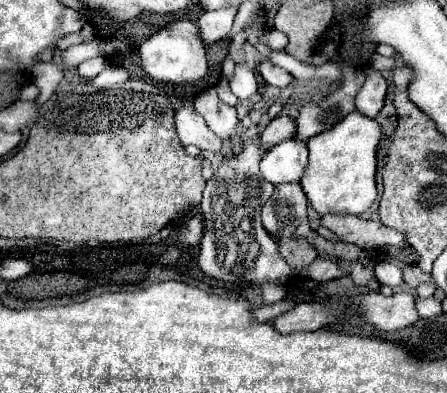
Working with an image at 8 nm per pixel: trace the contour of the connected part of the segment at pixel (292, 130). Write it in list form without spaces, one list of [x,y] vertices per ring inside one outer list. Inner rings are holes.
[[[276,116],[260,134],[260,144],[264,150],[270,150],[272,146],[280,144],[282,140],[296,136],[296,120],[290,116]]]

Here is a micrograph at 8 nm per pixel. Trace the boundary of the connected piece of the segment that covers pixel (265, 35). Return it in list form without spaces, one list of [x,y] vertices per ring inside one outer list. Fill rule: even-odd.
[[[268,28],[260,32],[258,40],[264,42],[270,50],[284,50],[284,46],[288,44],[288,38],[286,38],[282,32],[278,32],[278,30],[268,30]]]

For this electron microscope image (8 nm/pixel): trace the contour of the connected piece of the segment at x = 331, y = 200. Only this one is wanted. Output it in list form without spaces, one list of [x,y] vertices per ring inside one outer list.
[[[352,112],[336,128],[314,136],[308,142],[310,162],[304,170],[300,186],[318,216],[326,214],[364,214],[376,200],[376,148],[382,128],[376,120]]]

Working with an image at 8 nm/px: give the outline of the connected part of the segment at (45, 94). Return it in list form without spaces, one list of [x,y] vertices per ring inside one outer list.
[[[56,60],[52,62],[40,62],[34,66],[32,70],[32,82],[38,86],[40,96],[36,98],[36,104],[42,106],[58,88],[58,82],[64,78],[64,68],[60,64],[56,64]]]

